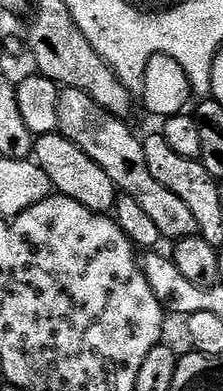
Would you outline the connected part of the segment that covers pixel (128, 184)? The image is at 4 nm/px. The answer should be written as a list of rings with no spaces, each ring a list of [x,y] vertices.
[[[62,87],[59,98],[60,135],[66,136],[72,144],[79,146],[87,158],[91,158],[103,170],[107,170],[107,178],[117,187],[118,193],[130,196],[141,207],[141,212],[166,236],[170,242],[198,235],[197,223],[187,210],[187,205],[180,198],[175,198],[167,186],[159,186],[155,178],[151,178],[151,170],[147,170],[144,143],[125,125],[126,121],[113,116],[81,89]]]

